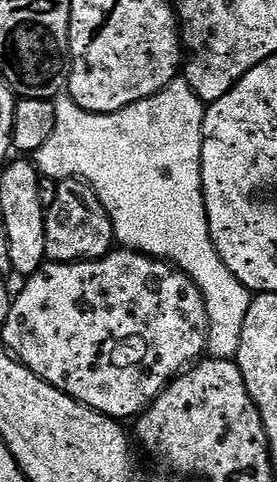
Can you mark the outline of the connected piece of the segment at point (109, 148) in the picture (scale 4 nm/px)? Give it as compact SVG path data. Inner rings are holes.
M174 80L157 94L139 100L135 104L131 104L127 108L123 108L114 114L92 114L83 108L79 108L79 104L75 104L72 98L68 96L58 97L56 104L55 132L51 132L51 140L47 140L47 144L43 144L43 148L39 148L35 155L35 165L41 177L55 178L58 180L76 178L88 184L95 192L95 196L99 196L103 208L111 220L114 239L116 239L124 249L136 250L138 254L148 254L150 258L159 258L161 261L177 267L181 273L187 275L199 288L199 292L203 296L203 304L207 308L207 320L209 321L208 357L227 358L230 360L236 359L237 353L239 352L239 340L243 340L243 320L247 320L247 312L251 308L254 295L233 275L231 268L227 268L227 264L221 259L219 252L215 248L213 237L209 231L207 208L205 207L205 193L201 187L201 133L203 132L203 124L205 123L206 103L198 98L188 82L184 80Z

